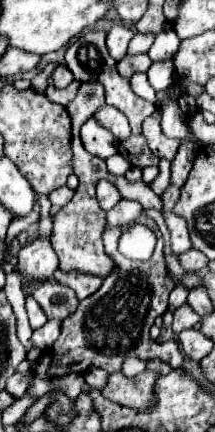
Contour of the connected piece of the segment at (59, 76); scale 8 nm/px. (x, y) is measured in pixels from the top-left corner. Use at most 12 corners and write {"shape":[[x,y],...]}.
{"shape":[[58,65],[52,73],[52,81],[58,89],[68,87],[74,81],[66,65]]}

